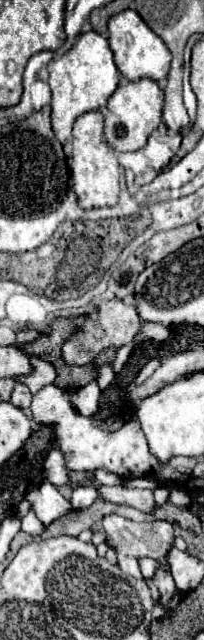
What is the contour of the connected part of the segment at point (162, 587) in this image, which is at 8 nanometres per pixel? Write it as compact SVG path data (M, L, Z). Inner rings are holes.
M158 568L158 572L154 574L152 582L158 586L158 590L160 590L160 594L162 594L162 602L168 602L170 596L176 592L174 578L172 578L170 570L166 570L166 568Z

